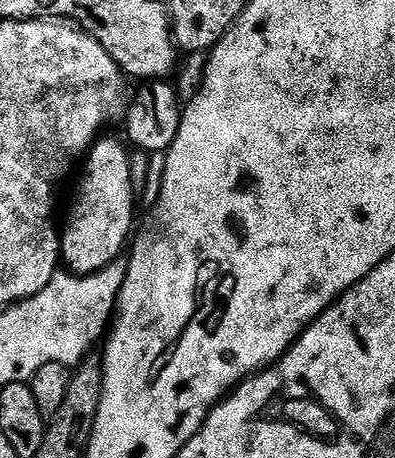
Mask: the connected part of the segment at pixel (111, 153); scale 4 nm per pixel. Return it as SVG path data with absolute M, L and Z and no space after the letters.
M98 138L84 156L85 168L82 169L81 180L77 183L77 196L69 207L69 216L65 223L63 219L63 226L60 228L61 263L69 266L66 268L74 275L93 275L122 258L134 230L135 184L129 168L130 152L125 151L126 144L120 138L105 138Z

